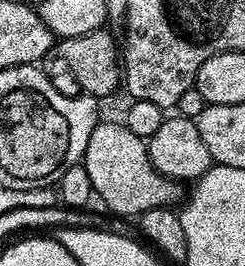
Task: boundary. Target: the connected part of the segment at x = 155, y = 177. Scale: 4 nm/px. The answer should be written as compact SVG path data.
M102 120L94 125L82 166L88 171L95 195L120 218L136 218L148 210L171 207L184 196L179 181L168 179L152 166L147 141L128 130L121 121Z

